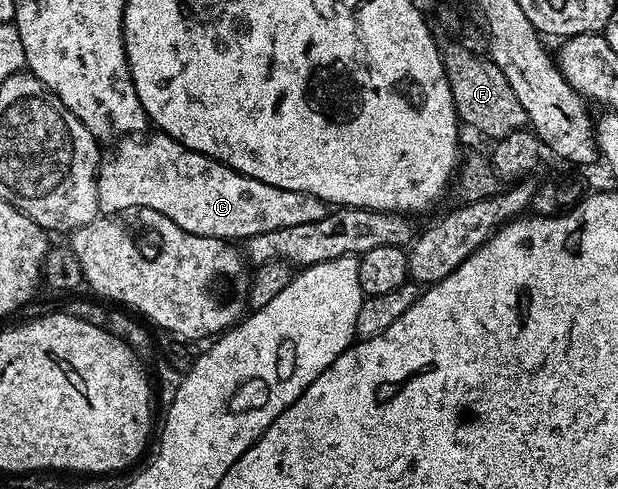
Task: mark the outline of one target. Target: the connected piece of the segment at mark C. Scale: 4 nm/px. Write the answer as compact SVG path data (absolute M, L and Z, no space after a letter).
M155 133L149 139L144 137L124 137L115 144L112 156L98 167L96 196L100 210L104 213L120 213L127 207L144 207L145 212L162 213L170 217L174 225L189 231L191 235L209 235L225 241L243 241L258 233L270 233L270 229L286 229L286 225L306 225L322 221L330 210L329 204L310 193L298 193L290 189L278 189L262 181L254 181L245 175L239 175L224 163L211 159L197 151L186 149L168 135Z

